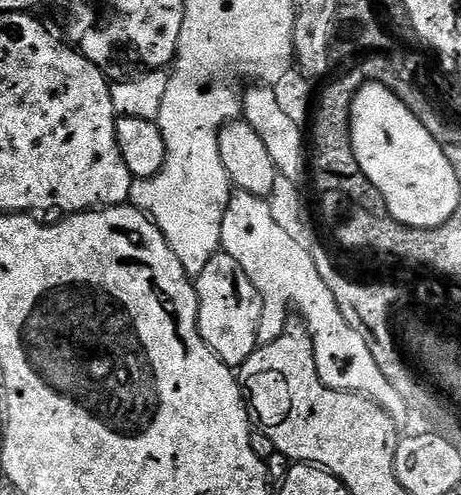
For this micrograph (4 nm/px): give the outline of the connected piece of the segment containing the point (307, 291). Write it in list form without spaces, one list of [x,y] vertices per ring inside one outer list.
[[[234,190],[229,197],[227,213],[223,213],[221,246],[224,254],[235,257],[243,265],[243,273],[251,277],[255,289],[263,297],[263,321],[259,325],[258,344],[275,341],[287,326],[285,310],[292,305],[309,328],[315,349],[315,365],[323,385],[336,391],[354,391],[356,395],[368,395],[383,408],[394,421],[410,418],[409,407],[399,397],[399,392],[388,382],[387,377],[375,365],[371,349],[367,349],[365,332],[353,327],[339,309],[327,281],[319,277],[311,253],[307,253],[304,242],[283,226],[278,212],[268,207],[260,195]]]

